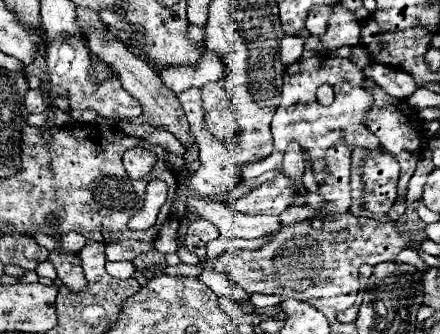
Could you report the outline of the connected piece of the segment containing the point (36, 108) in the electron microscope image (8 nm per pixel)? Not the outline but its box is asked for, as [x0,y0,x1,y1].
[24,89,46,113]

